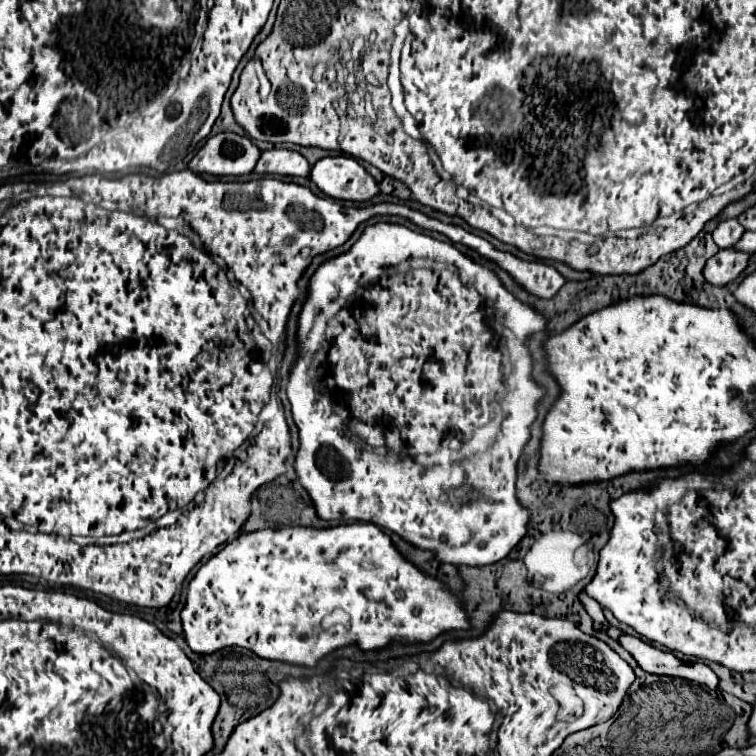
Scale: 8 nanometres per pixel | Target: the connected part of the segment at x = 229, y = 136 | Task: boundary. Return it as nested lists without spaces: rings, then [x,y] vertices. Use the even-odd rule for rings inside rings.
[[[220,132],[206,140],[206,144],[196,152],[196,156],[188,166],[194,172],[208,172],[214,176],[244,176],[254,170],[260,154],[262,154],[260,148],[248,136],[240,136],[234,132]]]

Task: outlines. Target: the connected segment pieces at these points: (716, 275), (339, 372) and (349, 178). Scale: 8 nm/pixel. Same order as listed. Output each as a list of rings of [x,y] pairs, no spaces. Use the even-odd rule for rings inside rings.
[[[718,250],[718,254],[714,254],[708,262],[706,262],[706,280],[710,284],[730,284],[734,282],[748,266],[750,260],[750,252],[742,252],[742,250]]]
[[[380,222],[380,224],[368,226],[364,230],[364,234],[360,236],[360,240],[346,254],[340,254],[338,258],[324,262],[318,268],[318,272],[314,274],[314,278],[310,280],[308,302],[300,314],[300,332],[298,334],[300,334],[300,342],[302,342],[302,352],[300,352],[296,366],[290,372],[290,382],[288,382],[288,390],[286,390],[288,400],[292,404],[292,418],[298,426],[298,432],[300,432],[300,448],[298,448],[298,456],[294,462],[296,472],[298,472],[302,486],[308,490],[308,494],[316,506],[318,516],[322,520],[374,522],[380,528],[396,532],[398,536],[402,536],[410,544],[414,544],[416,548],[432,550],[436,554],[436,558],[446,564],[488,566],[488,564],[494,564],[494,562],[506,558],[510,554],[510,550],[526,534],[528,514],[526,514],[526,510],[522,510],[522,506],[518,506],[518,498],[514,494],[516,462],[528,442],[530,424],[536,420],[536,404],[544,396],[544,390],[530,378],[532,362],[530,362],[530,354],[528,354],[524,342],[532,332],[544,330],[544,326],[546,326],[546,318],[540,312],[536,312],[534,308],[516,300],[508,290],[504,290],[504,286],[500,284],[498,276],[492,270],[472,262],[468,256],[464,256],[454,246],[450,246],[450,244],[446,246],[438,240],[432,240],[430,236],[426,236],[422,232],[414,232],[414,230],[400,226],[400,224]],[[408,260],[413,260],[413,262],[409,262],[411,266],[408,264],[402,266],[402,274],[406,274],[406,276],[382,274],[374,280],[374,270],[400,270],[400,264],[408,262]],[[454,268],[456,268],[458,280],[464,286],[458,286],[454,282],[454,274],[452,274]],[[364,280],[374,280],[374,282],[366,290],[358,292],[358,284],[362,284]],[[357,292],[360,294],[360,298],[354,300],[354,304],[349,304]],[[490,306],[496,312],[502,312],[504,330],[502,330],[502,326],[496,324],[498,314],[490,312]],[[316,320],[330,322],[330,326],[326,328],[326,346],[322,346],[320,350],[318,350],[318,344],[314,344],[310,340],[310,332],[312,332],[312,326]],[[502,350],[508,352],[508,356],[512,360],[512,378],[504,378],[506,388],[502,386],[502,374],[506,374],[506,370],[510,370],[510,362],[506,362],[506,354],[502,354]]]
[[[328,156],[312,166],[310,180],[330,198],[368,202],[380,188],[370,172],[352,156]]]

